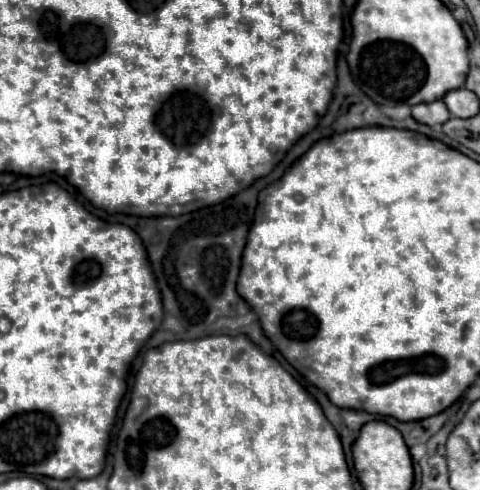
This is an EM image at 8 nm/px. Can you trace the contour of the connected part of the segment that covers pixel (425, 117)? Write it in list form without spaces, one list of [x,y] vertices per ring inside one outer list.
[[[435,101],[435,103],[419,103],[419,107],[411,107],[411,115],[417,123],[423,123],[423,125],[441,125],[445,123],[451,115],[445,107],[443,101]]]

